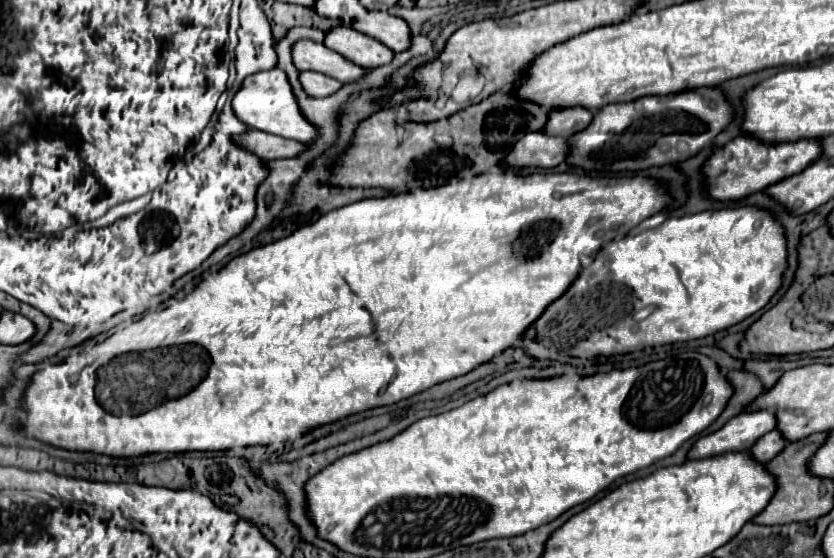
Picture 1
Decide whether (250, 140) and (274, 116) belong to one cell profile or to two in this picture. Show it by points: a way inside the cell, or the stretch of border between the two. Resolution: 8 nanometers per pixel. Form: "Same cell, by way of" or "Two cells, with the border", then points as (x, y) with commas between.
Two cells, with the border (249, 129), (261, 130), (262, 132), (268, 132), (268, 134), (275, 134), (276, 136), (282, 136), (282, 138), (305, 143)

